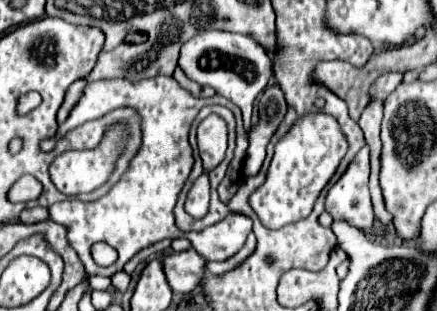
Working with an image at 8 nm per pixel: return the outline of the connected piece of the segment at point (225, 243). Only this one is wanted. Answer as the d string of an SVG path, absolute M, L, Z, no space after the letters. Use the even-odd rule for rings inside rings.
M153 77L143 79L137 83L121 81L121 79L107 79L107 81L95 81L85 87L85 93L81 101L71 111L69 119L59 125L59 133L63 134L87 123L93 119L99 119L107 113L107 107L123 107L131 105L137 107L143 115L143 145L137 157L131 161L129 171L121 177L121 181L99 201L81 203L77 199L67 199L61 203L55 203L49 207L49 217L57 223L63 223L69 227L69 243L75 247L79 259L83 261L89 275L107 275L121 271L123 265L143 251L145 247L161 241L161 239L177 239L185 237L193 243L193 249L199 251L207 261L225 261L231 255L235 255L243 243L247 241L247 235L251 233L251 219L245 215L227 215L223 221L203 229L203 231L177 231L177 225L173 221L173 207L177 203L177 197L187 181L194 164L191 145L189 145L189 129L197 113L205 105L225 105L235 113L237 119L237 149L235 157L227 167L227 175L223 177L219 185L219 197L223 203L229 203L235 195L239 183L243 183L243 161L247 155L247 135L241 121L241 109L231 103L229 99L215 95L209 99L197 99L189 91L185 91L173 77ZM97 241L105 241L111 247L117 249L119 259L109 267L99 267L91 257L91 247Z

